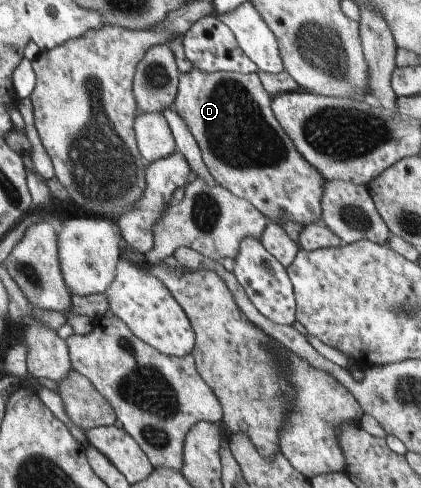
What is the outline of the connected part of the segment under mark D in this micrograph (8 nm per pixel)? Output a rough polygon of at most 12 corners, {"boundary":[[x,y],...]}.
{"boundary":[[256,73],[178,76],[217,185],[266,219],[319,222],[325,180]]}

